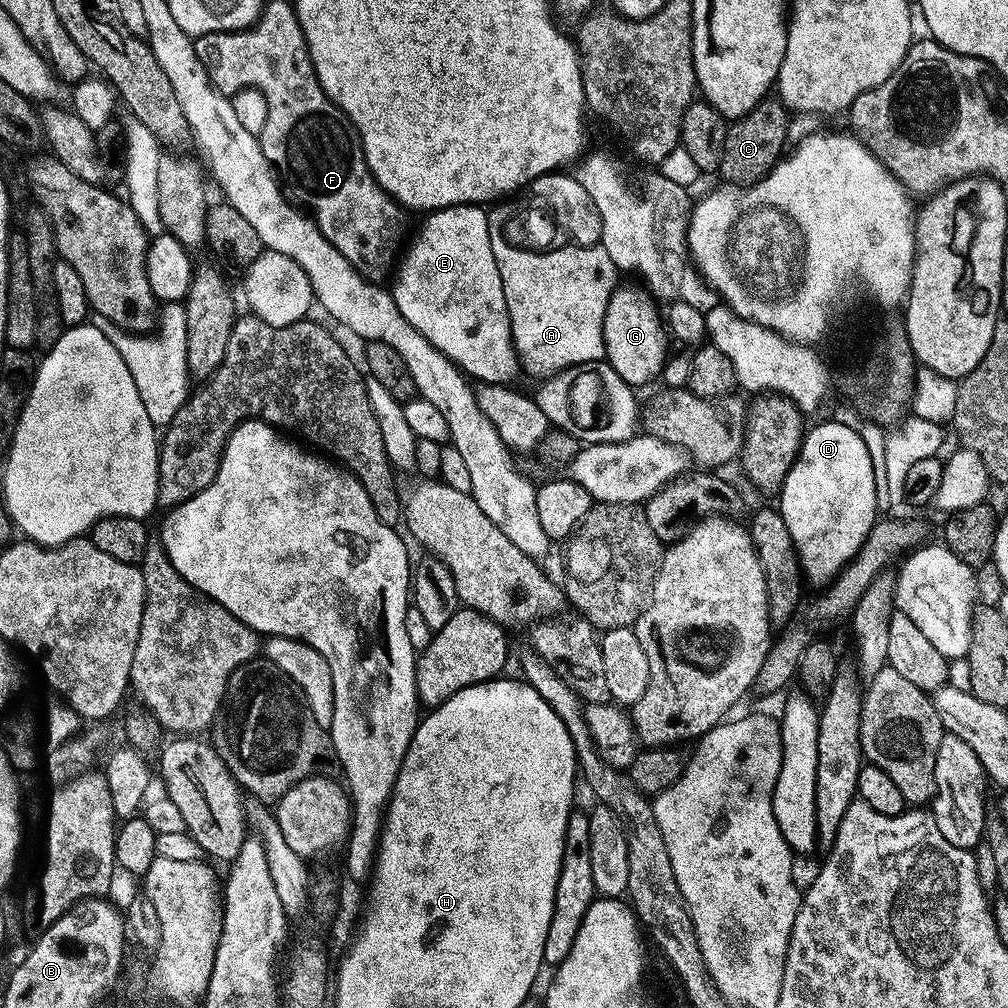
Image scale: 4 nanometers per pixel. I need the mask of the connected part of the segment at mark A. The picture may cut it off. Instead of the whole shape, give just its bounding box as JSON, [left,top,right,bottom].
[488,214,618,378]

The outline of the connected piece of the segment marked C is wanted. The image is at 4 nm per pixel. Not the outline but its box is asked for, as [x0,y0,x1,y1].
[719,98,789,186]

